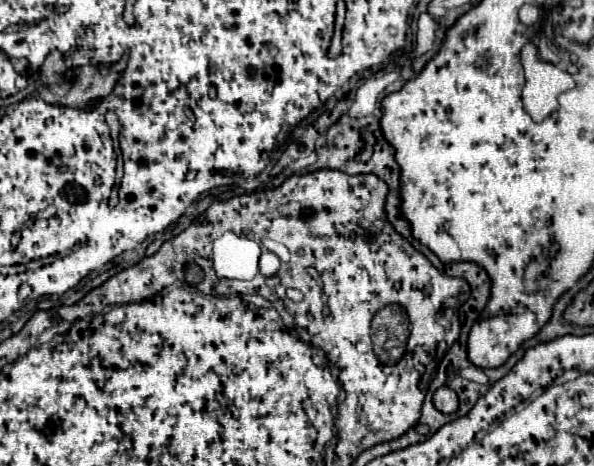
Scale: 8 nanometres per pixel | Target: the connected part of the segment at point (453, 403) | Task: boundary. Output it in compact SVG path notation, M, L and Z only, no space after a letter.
M439 387L433 395L433 403L441 413L455 413L459 407L459 399L457 393L449 387Z

